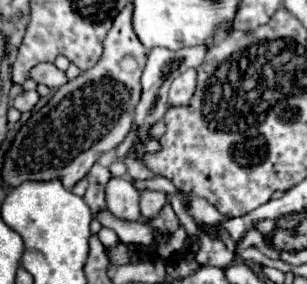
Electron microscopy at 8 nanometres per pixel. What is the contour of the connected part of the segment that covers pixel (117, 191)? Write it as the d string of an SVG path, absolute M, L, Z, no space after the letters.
M112 177L106 187L108 211L124 221L140 221L140 193L126 177Z

